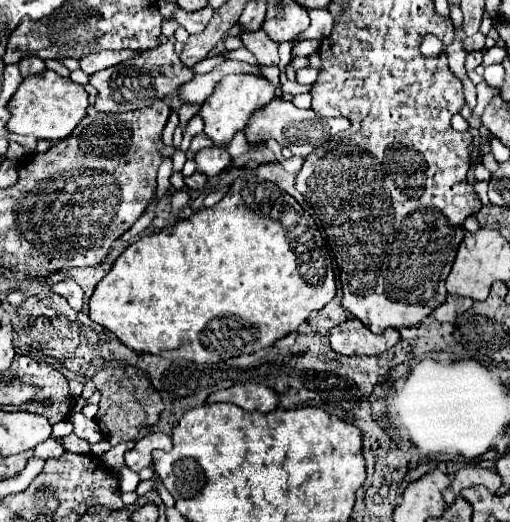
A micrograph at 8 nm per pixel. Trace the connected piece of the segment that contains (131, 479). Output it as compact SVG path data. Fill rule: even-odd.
M122 466L122 468L116 472L116 476L118 476L118 480L120 480L120 488L122 488L122 492L134 492L136 484L140 482L138 474L132 472L128 466Z

